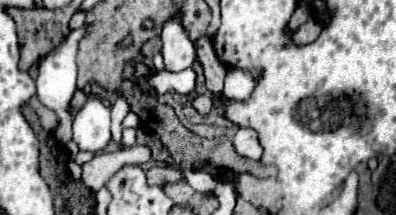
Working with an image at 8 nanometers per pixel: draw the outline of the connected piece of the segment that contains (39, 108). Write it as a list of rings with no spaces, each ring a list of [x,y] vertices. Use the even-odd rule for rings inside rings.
[[[37,95],[31,97],[29,105],[31,105],[33,111],[37,113],[37,117],[39,117],[39,121],[41,121],[41,127],[43,127],[45,131],[53,131],[55,125],[57,125],[57,115],[55,115],[51,109],[47,109],[47,107],[37,99]]]

